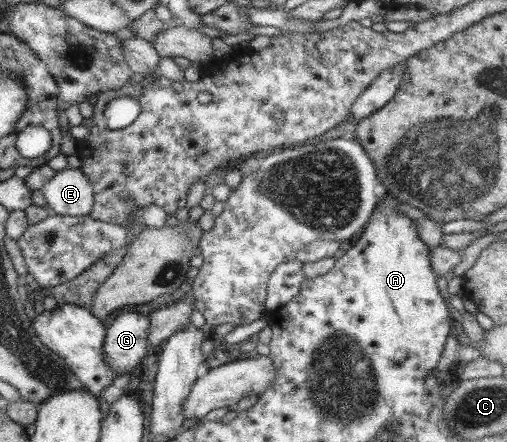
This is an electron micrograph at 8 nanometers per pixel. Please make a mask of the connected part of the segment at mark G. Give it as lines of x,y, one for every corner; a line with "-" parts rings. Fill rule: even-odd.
127,312
112,320
105,330
101,356
103,362
117,374
129,375
147,352
148,317

